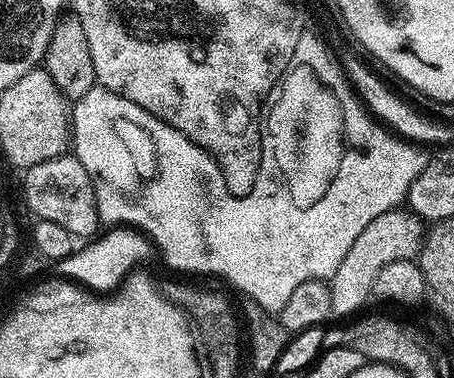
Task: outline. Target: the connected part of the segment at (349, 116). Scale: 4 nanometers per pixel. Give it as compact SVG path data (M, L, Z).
M304 36L297 44L297 52L293 52L293 60L287 71L283 73L281 85L274 98L261 122L263 155L261 156L261 168L257 172L257 180L251 190L240 196L227 189L214 156L204 150L202 146L197 145L192 138L182 134L164 118L158 118L155 114L150 114L145 108L133 104L133 100L124 98L123 95L115 94L113 91L105 89L104 86L96 84L92 90L85 92L85 96L78 98L70 111L69 142L73 147L74 158L81 160L85 172L89 172L91 177L100 223L111 228L134 227L136 230L142 231L151 240L154 249L159 254L163 253L164 260L173 269L184 270L187 274L216 274L217 277L232 282L243 293L241 295L256 301L259 309L266 312L285 310L286 302L298 285L317 280L330 280L337 272L341 260L345 260L349 248L353 248L357 236L361 236L361 232L365 232L368 224L377 220L377 216L381 216L381 212L389 212L404 205L413 180L417 180L417 176L421 176L421 172L427 167L429 154L428 151L423 151L426 149L400 137L388 129L383 122L372 117L367 107L360 101L359 95L356 94L355 90L349 88L340 67L334 67L331 58L328 58L327 53L324 53L323 46L307 36Z

